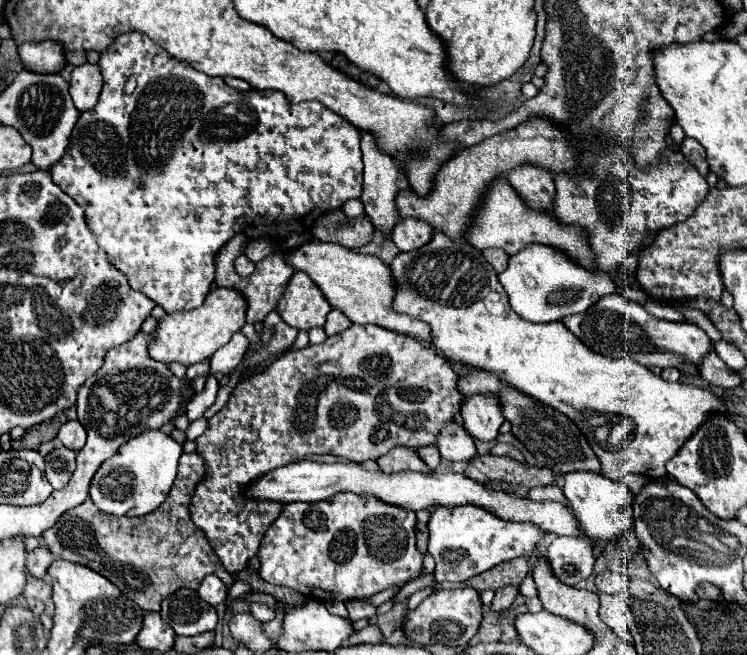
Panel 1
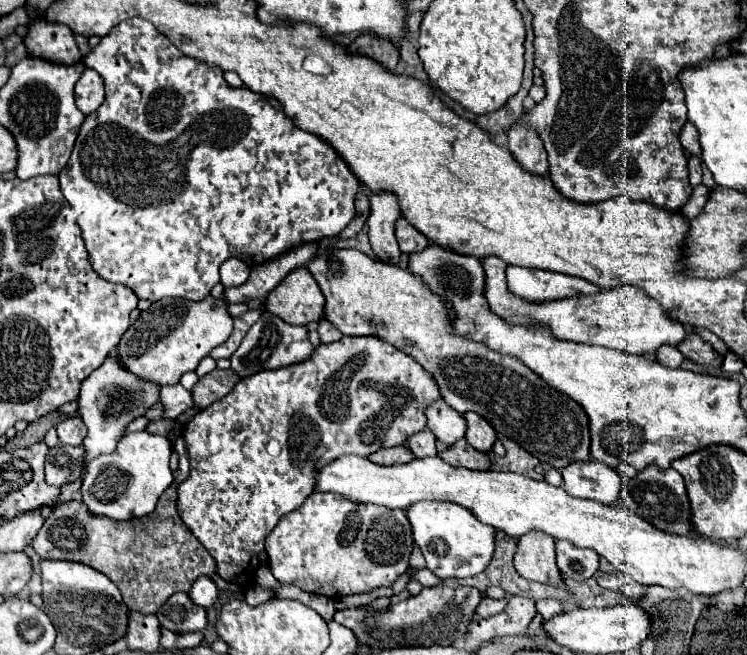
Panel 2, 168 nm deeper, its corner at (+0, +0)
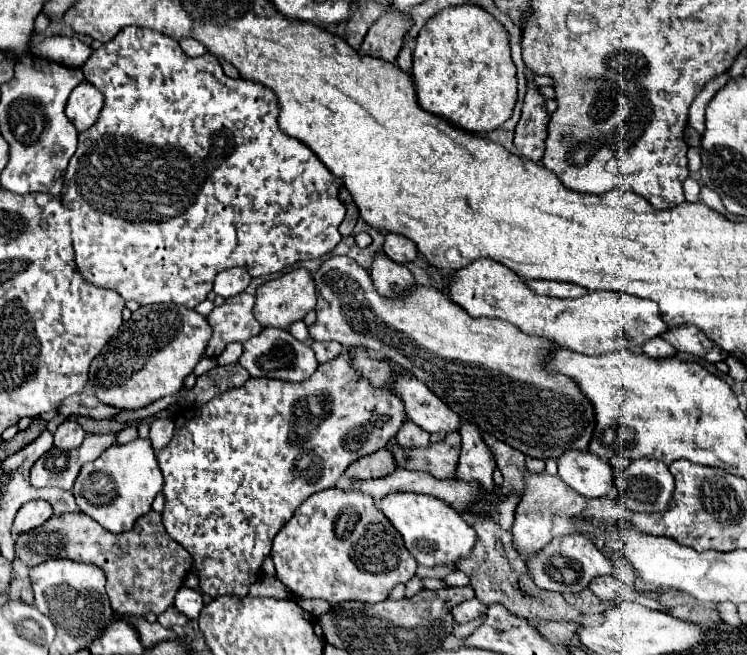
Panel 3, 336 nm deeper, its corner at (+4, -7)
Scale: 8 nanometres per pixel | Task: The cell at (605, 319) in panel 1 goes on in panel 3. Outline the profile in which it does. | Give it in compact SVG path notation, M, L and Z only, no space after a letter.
M478 259L452 273L448 283L448 297L464 307L470 317L498 317L510 321L526 335L538 335L560 347L602 355L618 349L638 349L648 339L666 331L666 323L660 317L658 305L614 291L586 293L578 299L556 299L532 293L530 287L508 267L492 259Z

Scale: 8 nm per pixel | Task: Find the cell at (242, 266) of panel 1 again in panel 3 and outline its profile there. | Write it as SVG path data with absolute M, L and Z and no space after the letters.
M226 269L216 275L214 281L214 293L220 297L234 297L242 293L250 283L250 275L244 269Z

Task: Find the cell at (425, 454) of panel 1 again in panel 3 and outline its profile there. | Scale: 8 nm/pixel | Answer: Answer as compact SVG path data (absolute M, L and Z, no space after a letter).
M408 419L400 427L400 431L396 435L396 441L402 447L426 447L430 443L430 433L422 431L422 427L418 427L416 423L410 423L410 419Z

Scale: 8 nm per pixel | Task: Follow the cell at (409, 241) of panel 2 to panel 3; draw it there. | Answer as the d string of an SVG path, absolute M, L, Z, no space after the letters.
M388 233L388 235L386 235L384 253L390 255L390 259L392 259L394 263L410 263L410 261L414 261L416 255L418 255L414 243L412 243L412 241L406 241L402 235L396 235L396 233Z

